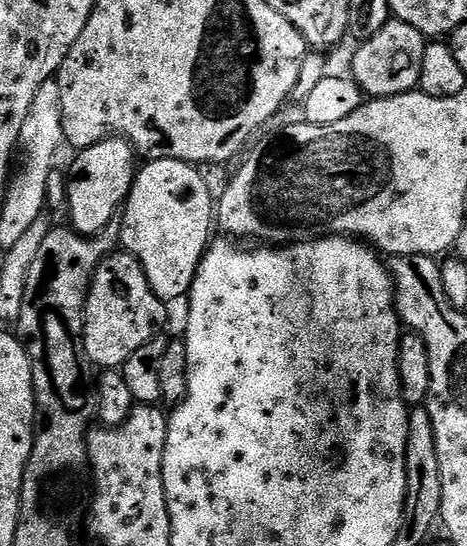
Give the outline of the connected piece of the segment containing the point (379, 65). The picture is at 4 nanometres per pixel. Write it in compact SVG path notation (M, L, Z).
M391 18L384 29L376 32L371 39L361 40L357 44L358 52L354 55L352 77L370 97L402 95L405 91L413 91L420 81L420 65L424 65L427 42L427 36L420 34L412 25Z

